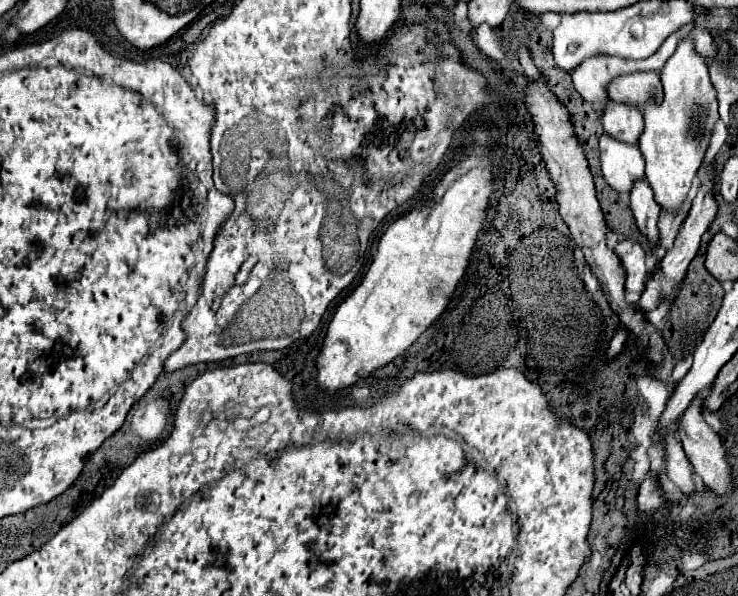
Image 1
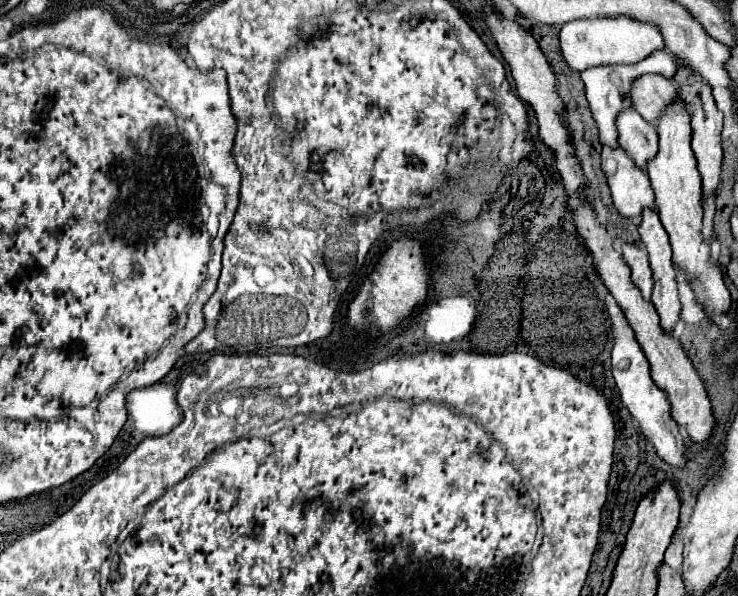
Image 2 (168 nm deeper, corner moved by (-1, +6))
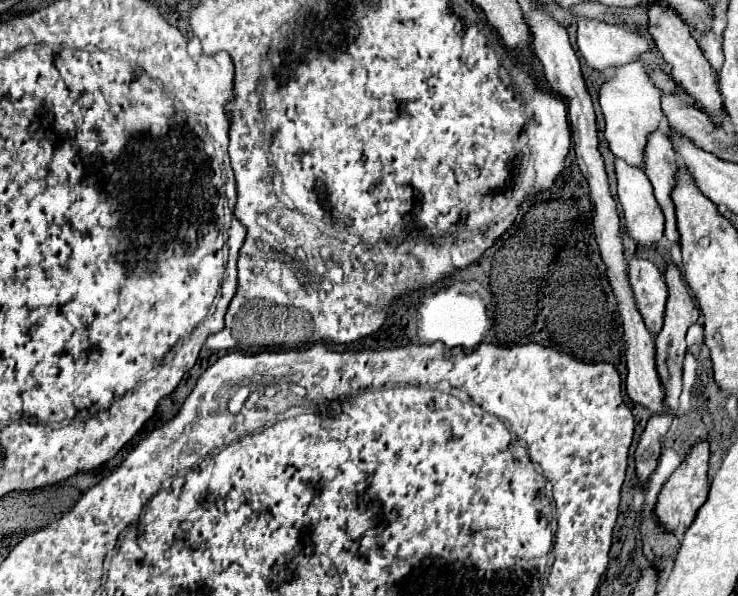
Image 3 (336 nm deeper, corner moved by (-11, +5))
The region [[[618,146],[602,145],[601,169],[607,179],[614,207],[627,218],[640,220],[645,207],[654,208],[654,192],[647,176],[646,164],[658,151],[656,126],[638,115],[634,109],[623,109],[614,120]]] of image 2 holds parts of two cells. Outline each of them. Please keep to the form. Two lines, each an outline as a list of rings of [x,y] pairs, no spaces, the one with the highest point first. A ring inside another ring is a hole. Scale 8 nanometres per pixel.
[[[623,109],[614,120],[617,129],[618,146],[646,170],[649,159],[658,151],[656,126],[638,115],[634,109]]]
[[[602,145],[601,169],[607,179],[607,183],[611,192],[614,207],[617,211],[627,218],[635,221],[640,220],[641,213],[645,207],[654,208],[654,192],[647,176],[646,170],[638,167],[635,161],[628,155],[621,146]]]

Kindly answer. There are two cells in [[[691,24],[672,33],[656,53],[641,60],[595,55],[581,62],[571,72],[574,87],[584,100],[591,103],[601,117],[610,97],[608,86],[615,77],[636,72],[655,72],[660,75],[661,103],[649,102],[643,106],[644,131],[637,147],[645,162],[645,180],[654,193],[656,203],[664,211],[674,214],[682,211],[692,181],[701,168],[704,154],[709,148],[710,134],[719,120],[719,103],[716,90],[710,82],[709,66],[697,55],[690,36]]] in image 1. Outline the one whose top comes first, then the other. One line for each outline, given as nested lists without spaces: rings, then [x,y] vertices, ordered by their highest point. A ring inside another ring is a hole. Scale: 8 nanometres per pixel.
[[[689,23],[686,24],[686,26],[681,27],[680,30],[672,33],[672,35],[660,45],[660,48],[657,49],[656,53],[646,59],[628,60],[606,55],[595,55],[594,57],[589,57],[584,60],[584,62],[581,62],[581,65],[577,65],[577,67],[571,72],[571,79],[573,79],[574,83],[573,86],[584,100],[591,103],[594,111],[596,111],[598,116],[601,117],[606,104],[610,102],[610,97],[608,96],[609,82],[615,79],[615,77],[629,75],[630,73],[636,72],[655,72],[660,74],[660,70],[662,70],[666,61],[668,61],[673,53],[676,52],[679,41],[683,41],[687,36],[690,36],[690,28],[691,24]]]
[[[691,36],[679,41],[676,52],[660,70],[661,103],[643,106],[644,131],[637,147],[645,162],[645,180],[654,193],[656,203],[664,211],[682,211],[692,181],[701,168],[709,148],[710,134],[719,120],[716,90],[710,82],[709,66],[694,50]]]

